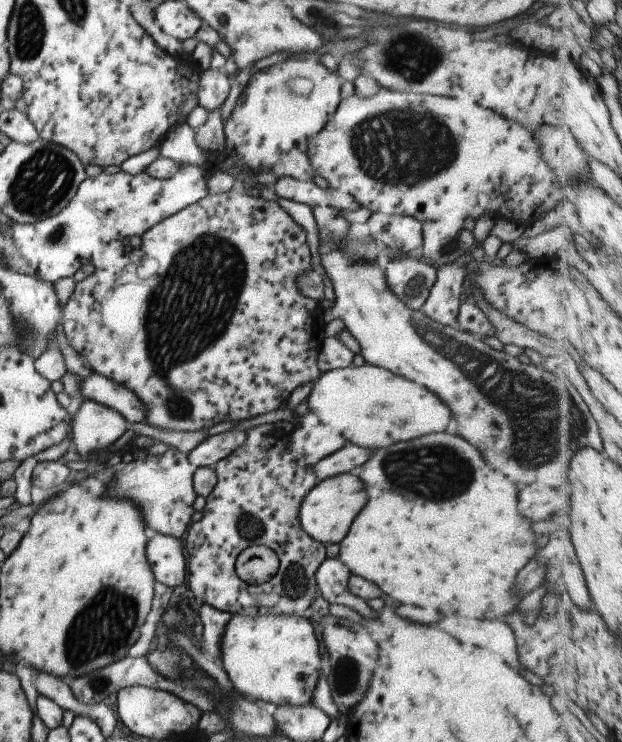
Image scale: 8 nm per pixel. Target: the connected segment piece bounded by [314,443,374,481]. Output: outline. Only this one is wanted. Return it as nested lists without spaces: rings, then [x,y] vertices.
[[[347,443],[342,450],[329,454],[314,465],[314,474],[318,481],[336,476],[338,474],[357,471],[363,464],[372,458],[374,451]]]

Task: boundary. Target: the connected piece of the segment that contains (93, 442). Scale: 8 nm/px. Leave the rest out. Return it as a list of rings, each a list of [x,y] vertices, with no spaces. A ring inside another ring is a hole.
[[[84,399],[72,417],[70,428],[76,450],[88,454],[106,450],[128,428],[131,430],[132,424],[110,406]]]

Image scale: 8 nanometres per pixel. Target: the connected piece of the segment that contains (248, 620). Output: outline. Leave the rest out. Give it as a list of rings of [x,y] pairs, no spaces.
[[[296,615],[232,616],[220,640],[222,658],[234,690],[244,698],[270,702],[272,709],[308,704],[321,667],[318,636],[306,618]]]

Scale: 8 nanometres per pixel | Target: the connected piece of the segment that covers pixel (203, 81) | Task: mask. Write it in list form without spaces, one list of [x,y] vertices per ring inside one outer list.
[[[206,68],[200,75],[200,84],[196,91],[198,105],[208,112],[218,110],[229,96],[231,80],[225,70]]]

